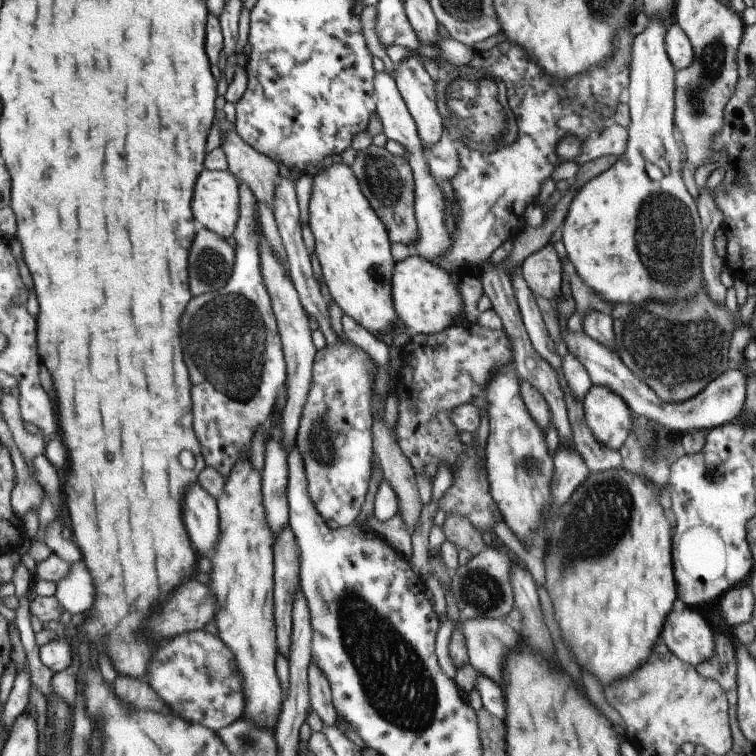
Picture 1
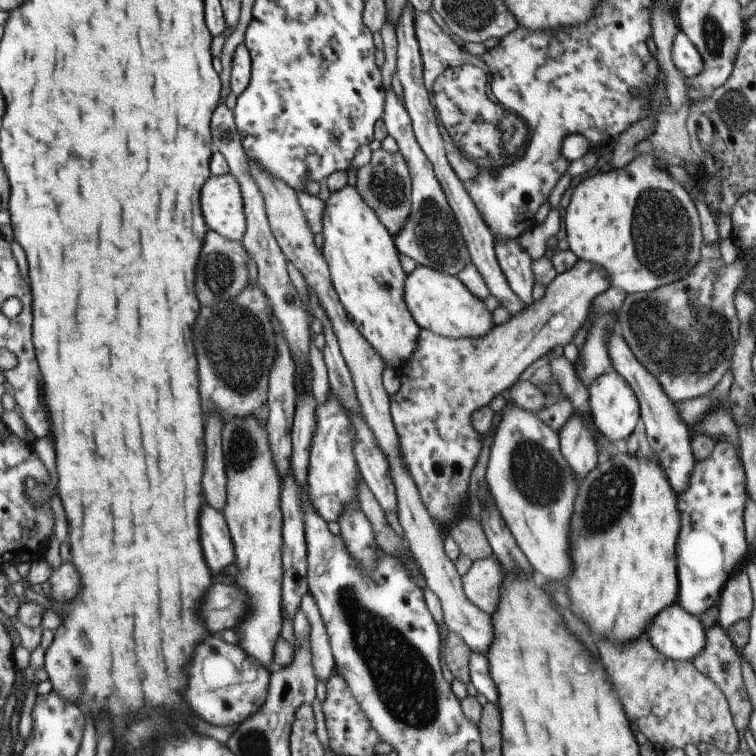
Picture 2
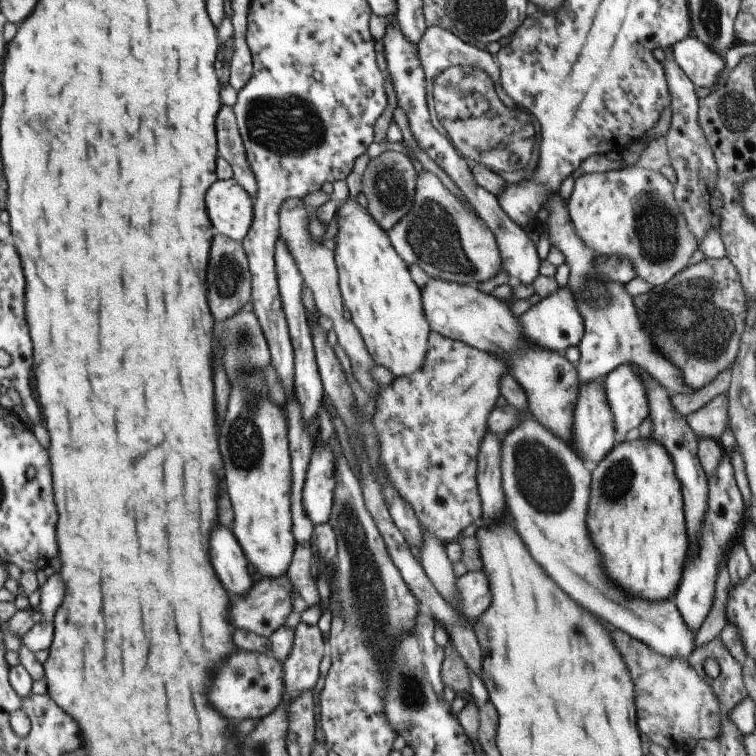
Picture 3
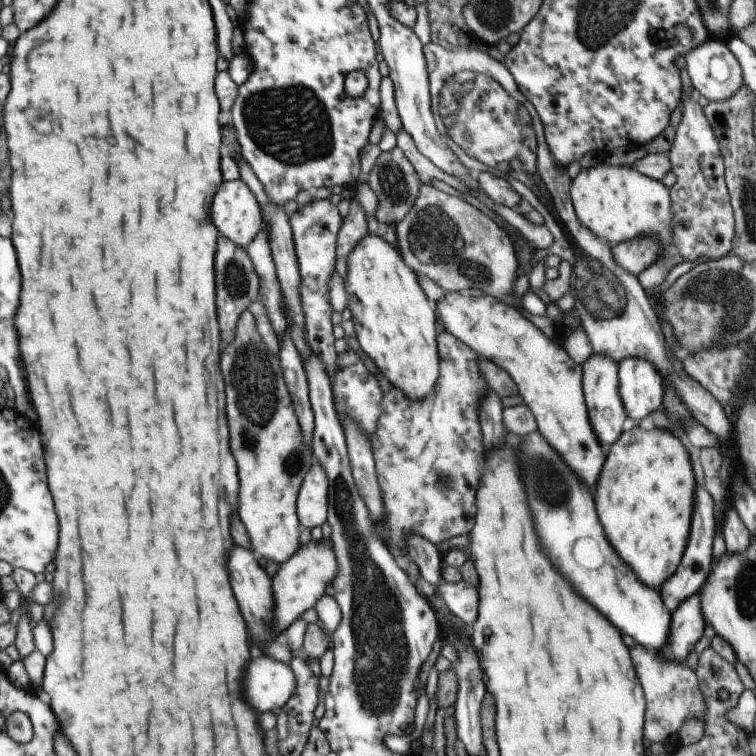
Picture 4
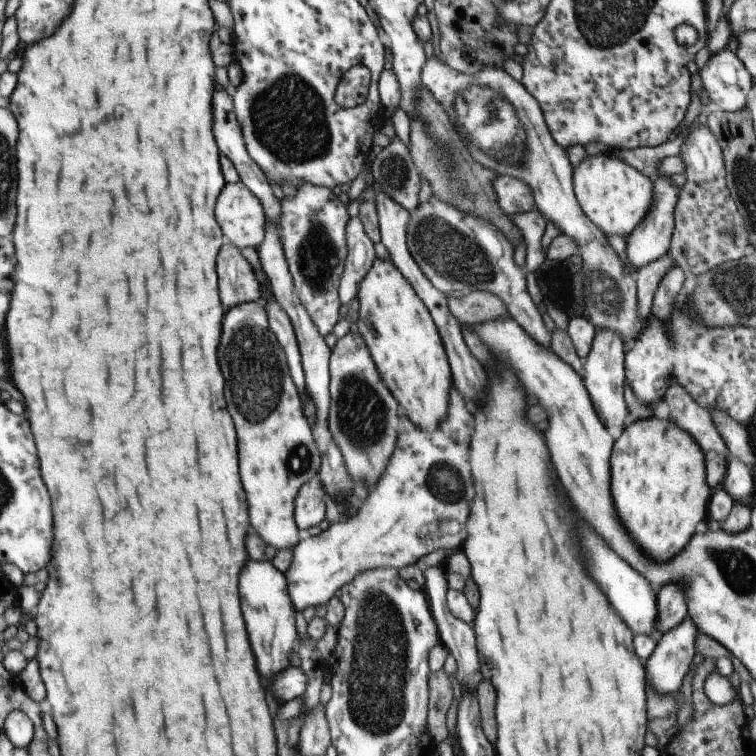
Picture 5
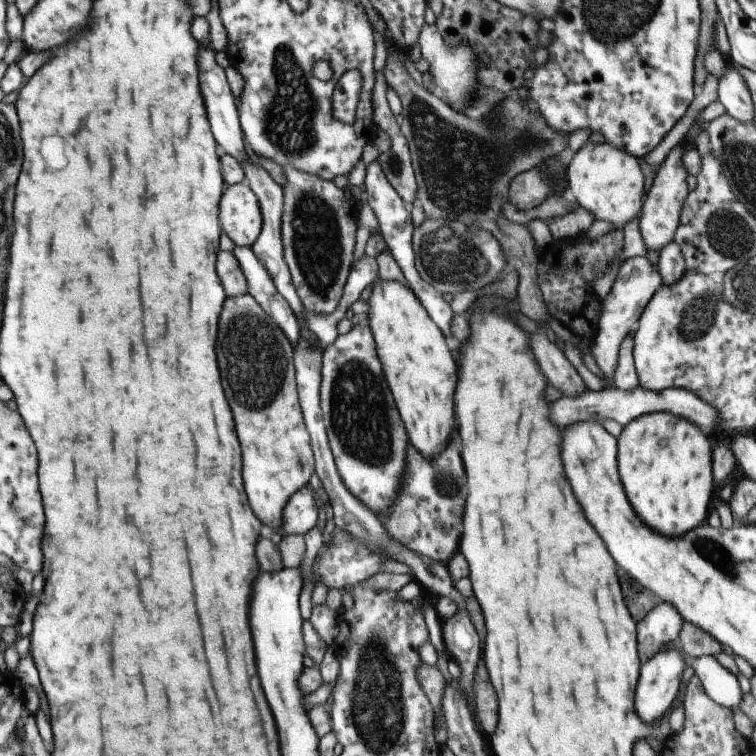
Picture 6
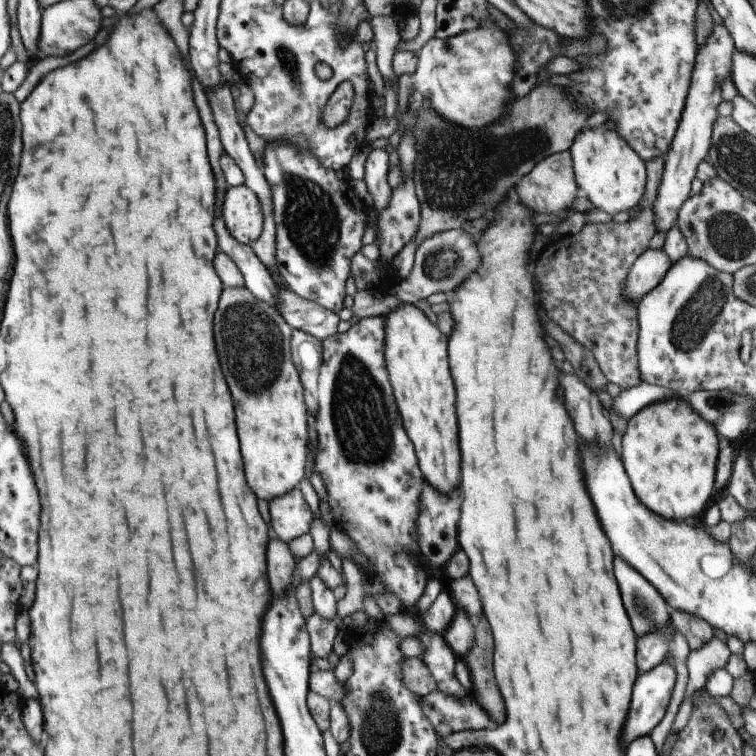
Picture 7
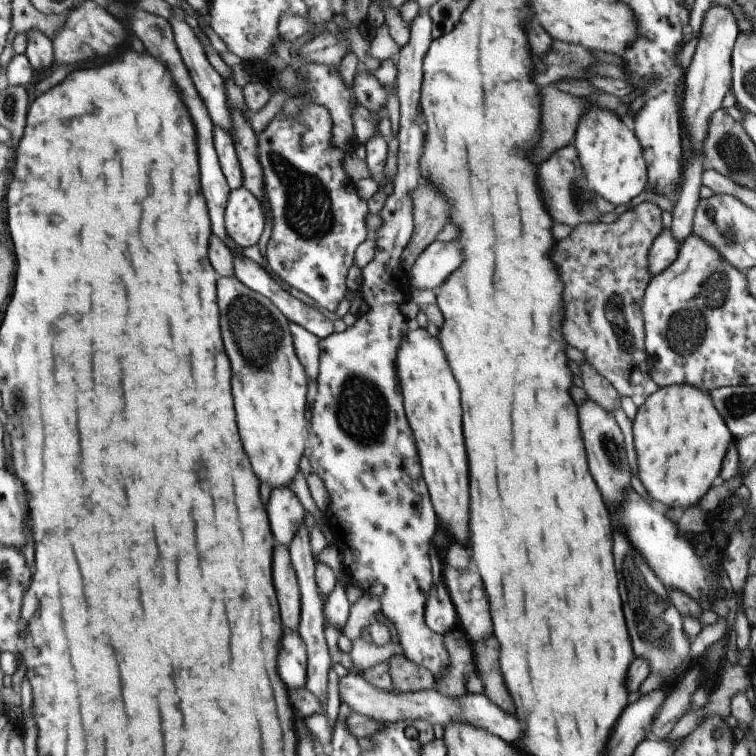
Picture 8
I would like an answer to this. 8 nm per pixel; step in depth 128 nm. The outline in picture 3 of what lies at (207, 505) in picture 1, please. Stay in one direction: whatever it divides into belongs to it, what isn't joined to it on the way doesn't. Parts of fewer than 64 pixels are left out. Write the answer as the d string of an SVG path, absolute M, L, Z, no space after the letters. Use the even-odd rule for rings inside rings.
M216 528L210 540L212 566L222 580L222 586L228 590L230 596L244 596L255 582L250 578L250 564L234 534L226 528Z

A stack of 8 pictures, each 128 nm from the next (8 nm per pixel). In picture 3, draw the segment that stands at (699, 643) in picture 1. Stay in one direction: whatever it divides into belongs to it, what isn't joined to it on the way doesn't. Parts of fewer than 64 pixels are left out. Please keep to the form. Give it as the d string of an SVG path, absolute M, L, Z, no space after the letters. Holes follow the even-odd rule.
M526 420L520 428L503 436L501 446L504 450L501 478L506 506L532 558L586 610L622 632L628 632L662 656L687 659L696 648L696 633L686 626L672 598L657 603L646 602L636 596L626 596L610 584L610 578L602 568L602 556L594 548L586 528L591 470L561 438L534 420Z

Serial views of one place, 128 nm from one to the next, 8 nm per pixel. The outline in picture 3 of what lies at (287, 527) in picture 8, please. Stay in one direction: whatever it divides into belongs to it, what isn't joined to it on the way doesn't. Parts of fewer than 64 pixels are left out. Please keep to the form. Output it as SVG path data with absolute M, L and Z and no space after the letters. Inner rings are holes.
M315 444L302 491L303 507L314 527L328 522L331 515L336 459L328 444Z

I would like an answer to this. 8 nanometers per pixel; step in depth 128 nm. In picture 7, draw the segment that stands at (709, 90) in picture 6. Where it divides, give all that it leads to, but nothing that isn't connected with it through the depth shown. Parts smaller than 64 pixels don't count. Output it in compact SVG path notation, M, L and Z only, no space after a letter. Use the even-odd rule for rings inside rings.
M658 156L654 160L645 162L647 182L645 194L637 203L640 208L638 216L624 223L614 221L606 222L606 224L586 223L578 234L553 238L552 242L540 252L540 258L534 266L534 276L536 276L536 282L540 284L540 300L548 316L560 326L561 330L594 354L604 377L607 381L618 385L621 390L628 390L643 382L638 370L636 352L639 332L637 306L634 302L624 298L624 282L632 264L649 249L650 240L657 233L652 204L656 200L656 192L662 180L664 162L665 156Z

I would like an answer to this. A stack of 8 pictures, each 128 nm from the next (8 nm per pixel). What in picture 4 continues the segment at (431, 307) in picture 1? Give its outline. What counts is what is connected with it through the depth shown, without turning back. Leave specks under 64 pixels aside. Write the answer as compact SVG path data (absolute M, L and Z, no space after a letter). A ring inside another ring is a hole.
M446 293L442 300L434 304L434 308L444 330L474 352L496 362L512 376L522 400L536 416L540 434L562 456L572 472L578 474L578 478L590 488L590 492L594 492L607 454L598 442L589 419L583 394L582 365L574 362L557 342L546 338L518 309L494 297Z

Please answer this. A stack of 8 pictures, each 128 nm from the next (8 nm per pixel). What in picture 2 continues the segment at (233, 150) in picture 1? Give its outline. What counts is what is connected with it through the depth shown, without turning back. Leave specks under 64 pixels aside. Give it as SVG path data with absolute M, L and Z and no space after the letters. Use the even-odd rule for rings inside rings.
M249 159L249 173L259 186L259 191L262 191L267 221L277 245L282 249L287 260L290 260L298 268L300 274L304 276L309 288L316 293L318 302L330 321L331 329L340 345L342 356L350 369L364 420L374 433L378 446L389 460L399 508L397 517L400 526L404 530L404 536L410 542L409 550L417 561L428 588L438 596L438 600L441 602L444 623L448 631L454 631L464 639L470 650L486 655L490 643L493 642L493 620L487 612L481 611L475 604L472 604L465 595L461 576L458 575L453 560L450 560L450 557L446 554L444 536L441 535L438 526L431 519L410 473L403 465L398 435L391 417L390 396L382 385L382 372L387 366L382 357L372 348L372 345L360 334L356 325L348 319L347 312L340 302L338 293L335 291L330 269L321 251L322 249L316 247L314 243L315 234L306 220L297 192L284 181L278 180L270 173L267 173L251 159Z

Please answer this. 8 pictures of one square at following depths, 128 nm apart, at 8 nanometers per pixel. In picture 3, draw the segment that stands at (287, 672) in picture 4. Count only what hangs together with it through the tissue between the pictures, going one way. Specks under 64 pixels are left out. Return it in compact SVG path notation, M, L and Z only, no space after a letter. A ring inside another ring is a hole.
M234 652L224 662L212 688L208 690L208 700L216 706L226 718L240 722L242 718L262 718L268 716L283 699L283 663L271 654L257 652ZM240 670L240 676L238 676Z

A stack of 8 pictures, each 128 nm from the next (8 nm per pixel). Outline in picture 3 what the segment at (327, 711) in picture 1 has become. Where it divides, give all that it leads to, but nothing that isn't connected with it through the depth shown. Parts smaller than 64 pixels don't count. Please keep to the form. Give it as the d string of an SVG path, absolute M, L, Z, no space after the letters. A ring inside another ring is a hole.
M310 541L299 542L295 545L292 560L287 570L287 575L294 585L294 589L299 592L304 601L314 606L320 603L320 594L316 587L316 582L310 576L310 564L312 559L312 549Z

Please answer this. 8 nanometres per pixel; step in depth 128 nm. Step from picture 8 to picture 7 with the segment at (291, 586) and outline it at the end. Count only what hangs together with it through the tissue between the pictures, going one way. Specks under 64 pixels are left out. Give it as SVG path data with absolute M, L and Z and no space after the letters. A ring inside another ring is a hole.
M270 540L266 560L268 560L268 576L274 596L278 596L278 592L287 592L296 562L288 550L288 545L280 540Z

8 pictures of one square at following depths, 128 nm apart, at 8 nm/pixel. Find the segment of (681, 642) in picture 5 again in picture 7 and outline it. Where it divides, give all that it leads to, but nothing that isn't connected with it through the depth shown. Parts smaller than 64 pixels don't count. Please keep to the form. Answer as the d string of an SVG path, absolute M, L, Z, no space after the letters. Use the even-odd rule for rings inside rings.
M664 660L649 672L644 672L644 676L638 676L638 680L634 684L634 692L632 692L630 716L626 716L626 728L624 728L624 734L622 734L624 750L628 748L628 744L632 740L636 740L638 736L651 734L652 729L660 724L669 706L676 678L675 668L668 660Z

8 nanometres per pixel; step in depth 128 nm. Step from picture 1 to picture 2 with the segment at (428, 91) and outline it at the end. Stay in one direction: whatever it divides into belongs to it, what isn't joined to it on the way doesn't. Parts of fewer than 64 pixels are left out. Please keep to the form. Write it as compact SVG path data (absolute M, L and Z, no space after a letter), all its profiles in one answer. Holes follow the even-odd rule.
M406 5L397 23L395 30L398 39L397 48L397 73L399 76L402 90L404 91L405 109L411 118L413 133L415 134L417 143L420 145L422 152L426 158L432 163L436 178L443 188L444 194L448 199L451 210L460 225L463 237L465 238L468 250L470 251L472 264L478 269L482 275L483 281L488 285L490 294L496 296L501 306L510 311L511 316L518 314L525 308L523 300L510 288L495 255L495 242L491 230L482 218L481 212L478 210L473 198L466 190L466 185L459 179L459 176L452 170L447 159L447 153L444 151L444 144L436 118L434 117L434 107L430 102L430 96L426 90L423 79L423 62L419 49L419 42L415 33L415 9L412 5Z

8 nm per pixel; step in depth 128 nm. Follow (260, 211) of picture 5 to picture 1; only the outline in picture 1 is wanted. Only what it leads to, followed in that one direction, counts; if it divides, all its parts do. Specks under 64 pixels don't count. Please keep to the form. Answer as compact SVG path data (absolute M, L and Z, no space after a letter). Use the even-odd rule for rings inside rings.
M204 170L198 176L196 192L192 200L192 210L196 218L196 228L206 228L225 239L233 236L239 217L239 180L230 171Z

